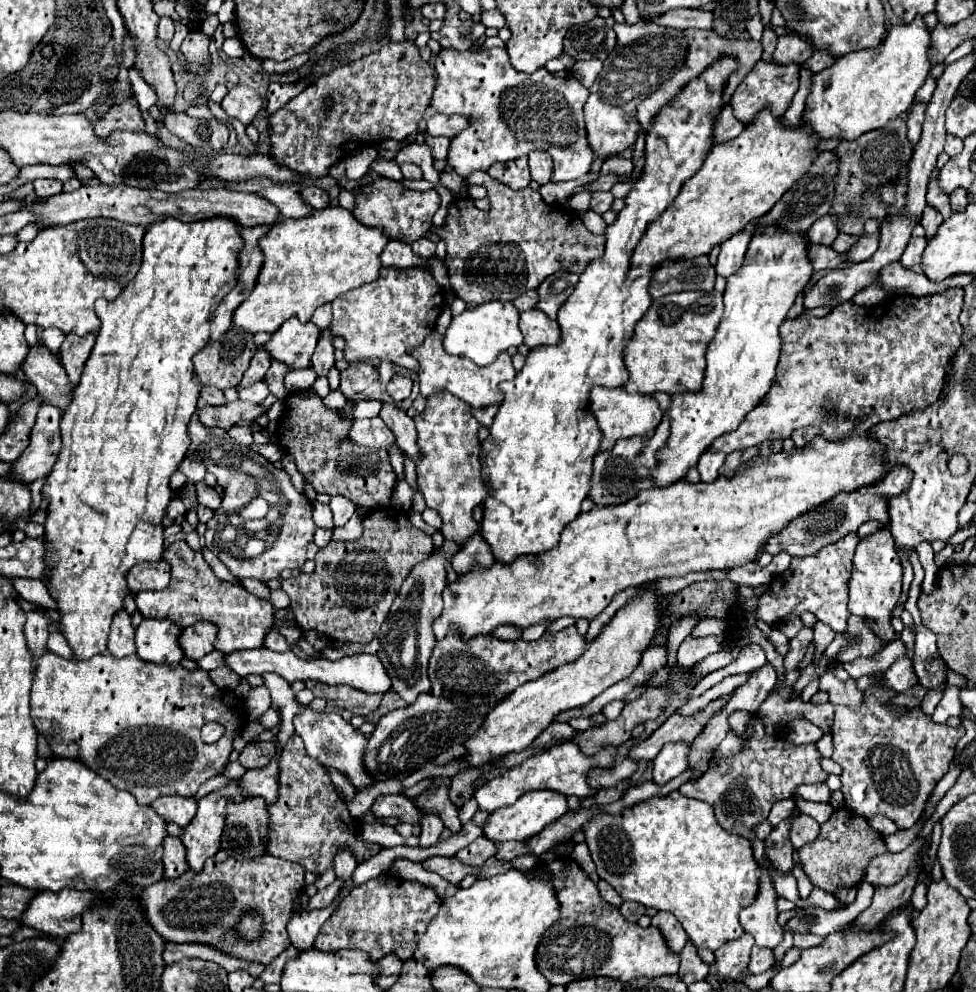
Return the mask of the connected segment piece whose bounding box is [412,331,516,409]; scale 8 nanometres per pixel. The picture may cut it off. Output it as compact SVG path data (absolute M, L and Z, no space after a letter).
M434 331L426 337L424 341L424 347L420 349L414 349L412 355L418 359L420 363L420 371L418 371L418 377L420 377L420 393L424 397L432 395L434 391L442 391L442 387L446 391L450 391L452 395L460 397L462 401L470 403L474 409L480 409L480 407L490 407L490 405L500 405L504 395L498 391L498 385L502 381L510 381L516 377L516 371L512 367L512 359L508 353L500 353L500 357L488 365L488 367L478 367L476 363L464 359L464 357L454 357L454 355L448 355L444 349L442 349L442 337Z

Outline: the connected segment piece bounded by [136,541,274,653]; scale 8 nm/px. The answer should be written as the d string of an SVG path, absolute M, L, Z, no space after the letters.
M174 541L166 551L164 559L172 565L170 585L162 591L140 591L136 595L136 605L144 617L152 619L172 619L180 627L188 627L194 621L212 621L220 627L214 647L224 653L234 653L240 649L254 649L264 643L268 629L272 627L274 605L266 599L258 599L242 585L226 583L214 575L210 565L204 561L200 551L192 551L186 541Z

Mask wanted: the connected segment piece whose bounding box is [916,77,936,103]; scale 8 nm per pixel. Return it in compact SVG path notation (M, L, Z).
M928 77L928 79L926 79L926 83L920 87L920 91L916 93L916 99L918 99L918 101L922 101L922 103L928 103L928 101L930 101L930 97L932 97L934 87L936 87L936 81L934 81L932 77Z

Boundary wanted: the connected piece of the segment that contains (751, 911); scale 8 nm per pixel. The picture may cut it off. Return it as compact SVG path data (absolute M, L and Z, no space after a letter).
M762 873L760 897L756 897L750 907L744 907L740 911L740 923L744 925L744 931L756 939L756 945L776 949L784 939L784 931L778 925L776 915L776 891L770 883L768 873Z

